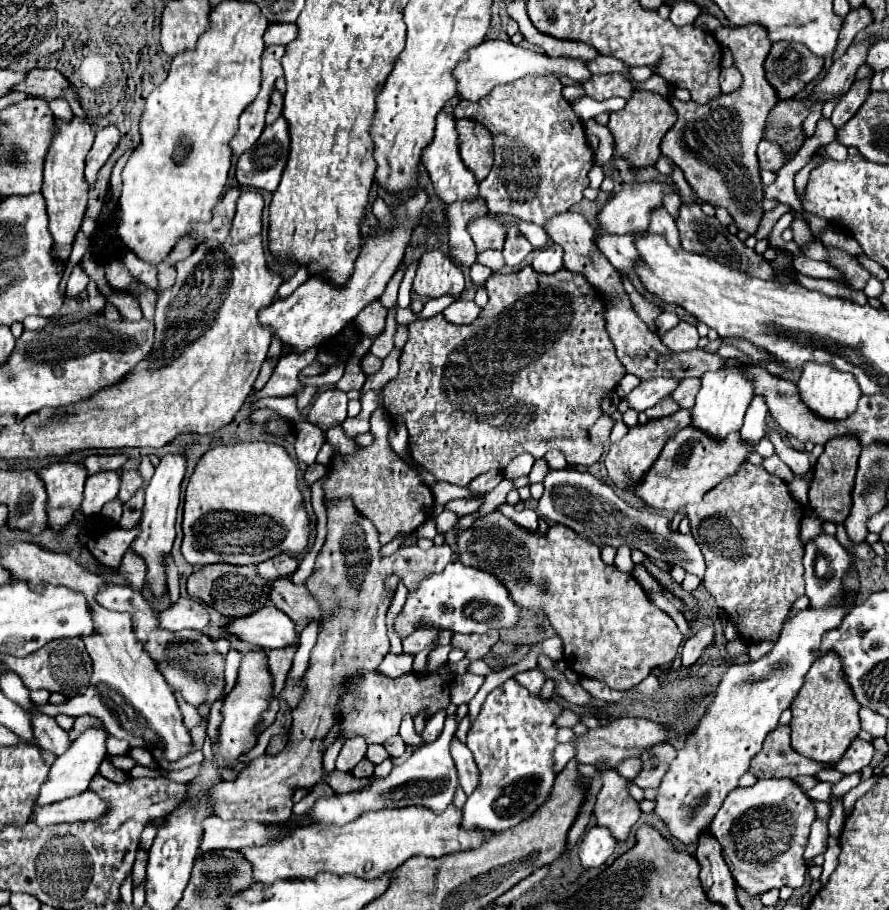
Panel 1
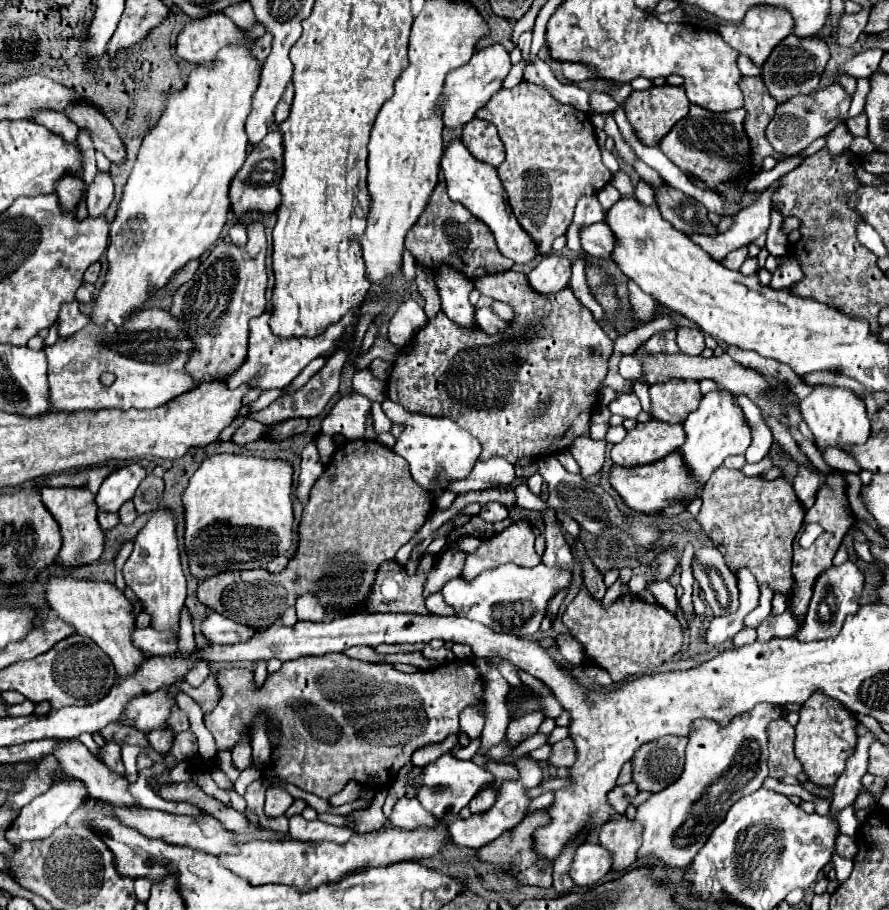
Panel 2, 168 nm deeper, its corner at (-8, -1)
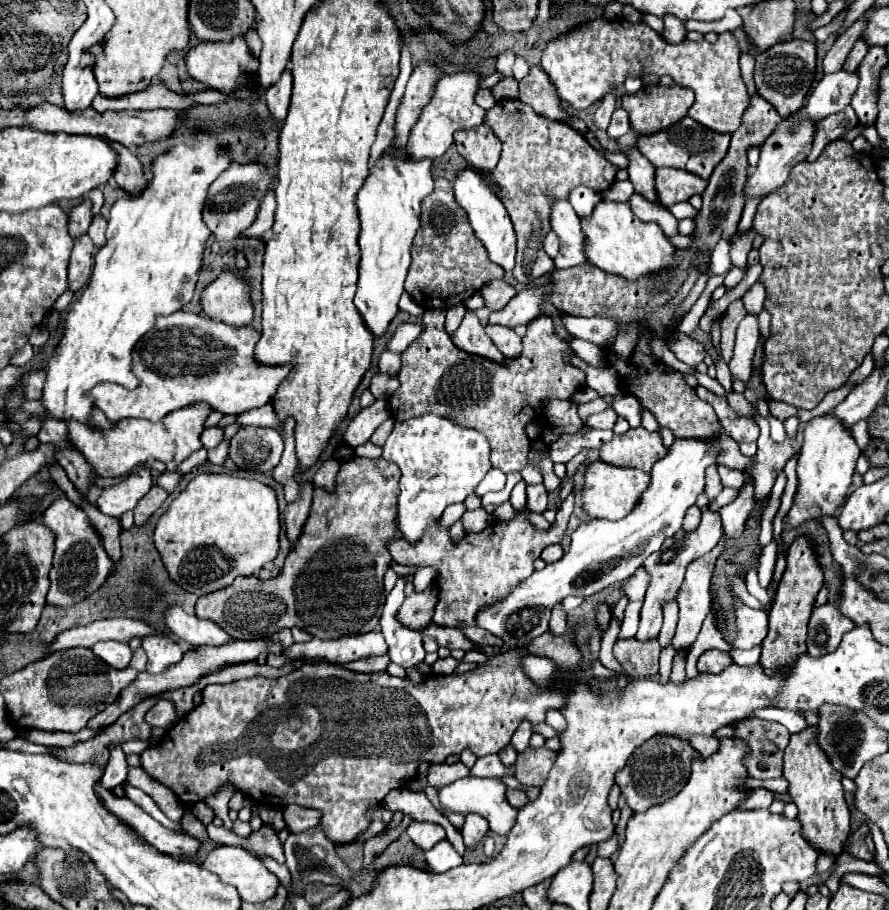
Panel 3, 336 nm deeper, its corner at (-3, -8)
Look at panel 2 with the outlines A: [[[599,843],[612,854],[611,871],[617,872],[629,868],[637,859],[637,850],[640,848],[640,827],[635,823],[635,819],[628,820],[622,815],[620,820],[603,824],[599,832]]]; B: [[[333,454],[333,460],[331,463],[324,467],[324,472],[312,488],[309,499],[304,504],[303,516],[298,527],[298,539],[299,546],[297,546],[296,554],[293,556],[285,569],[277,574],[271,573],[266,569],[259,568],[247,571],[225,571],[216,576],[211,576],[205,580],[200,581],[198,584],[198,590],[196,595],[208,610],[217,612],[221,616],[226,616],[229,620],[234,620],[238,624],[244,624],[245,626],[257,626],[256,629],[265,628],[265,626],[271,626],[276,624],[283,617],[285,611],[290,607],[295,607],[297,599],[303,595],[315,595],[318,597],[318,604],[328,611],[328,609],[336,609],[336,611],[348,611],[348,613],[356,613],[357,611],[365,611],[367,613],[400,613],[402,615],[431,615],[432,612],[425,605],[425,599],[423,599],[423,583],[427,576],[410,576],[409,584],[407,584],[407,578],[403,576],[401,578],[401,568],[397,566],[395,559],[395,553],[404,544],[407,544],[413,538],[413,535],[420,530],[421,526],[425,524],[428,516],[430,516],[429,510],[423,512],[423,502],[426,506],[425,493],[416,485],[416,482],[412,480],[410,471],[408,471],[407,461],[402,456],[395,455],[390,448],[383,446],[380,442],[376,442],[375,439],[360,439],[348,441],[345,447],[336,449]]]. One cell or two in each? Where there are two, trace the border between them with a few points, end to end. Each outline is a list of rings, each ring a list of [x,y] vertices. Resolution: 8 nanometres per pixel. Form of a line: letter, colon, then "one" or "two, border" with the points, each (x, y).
A: one
B: two, border (393, 561), (387, 560), (377, 570), (373, 588), (365, 601), (363, 609)

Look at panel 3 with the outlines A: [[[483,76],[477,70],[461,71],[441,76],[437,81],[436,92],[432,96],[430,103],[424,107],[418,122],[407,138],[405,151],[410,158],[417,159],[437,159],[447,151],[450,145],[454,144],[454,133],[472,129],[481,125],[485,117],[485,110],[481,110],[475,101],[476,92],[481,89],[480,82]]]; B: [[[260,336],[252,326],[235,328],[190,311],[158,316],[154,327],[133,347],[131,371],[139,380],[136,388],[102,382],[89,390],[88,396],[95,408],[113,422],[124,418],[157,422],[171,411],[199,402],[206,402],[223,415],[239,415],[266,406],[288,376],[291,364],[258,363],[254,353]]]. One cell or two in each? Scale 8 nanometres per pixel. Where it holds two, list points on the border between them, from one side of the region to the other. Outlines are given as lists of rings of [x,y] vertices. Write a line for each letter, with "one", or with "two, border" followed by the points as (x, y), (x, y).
A: one
B: one

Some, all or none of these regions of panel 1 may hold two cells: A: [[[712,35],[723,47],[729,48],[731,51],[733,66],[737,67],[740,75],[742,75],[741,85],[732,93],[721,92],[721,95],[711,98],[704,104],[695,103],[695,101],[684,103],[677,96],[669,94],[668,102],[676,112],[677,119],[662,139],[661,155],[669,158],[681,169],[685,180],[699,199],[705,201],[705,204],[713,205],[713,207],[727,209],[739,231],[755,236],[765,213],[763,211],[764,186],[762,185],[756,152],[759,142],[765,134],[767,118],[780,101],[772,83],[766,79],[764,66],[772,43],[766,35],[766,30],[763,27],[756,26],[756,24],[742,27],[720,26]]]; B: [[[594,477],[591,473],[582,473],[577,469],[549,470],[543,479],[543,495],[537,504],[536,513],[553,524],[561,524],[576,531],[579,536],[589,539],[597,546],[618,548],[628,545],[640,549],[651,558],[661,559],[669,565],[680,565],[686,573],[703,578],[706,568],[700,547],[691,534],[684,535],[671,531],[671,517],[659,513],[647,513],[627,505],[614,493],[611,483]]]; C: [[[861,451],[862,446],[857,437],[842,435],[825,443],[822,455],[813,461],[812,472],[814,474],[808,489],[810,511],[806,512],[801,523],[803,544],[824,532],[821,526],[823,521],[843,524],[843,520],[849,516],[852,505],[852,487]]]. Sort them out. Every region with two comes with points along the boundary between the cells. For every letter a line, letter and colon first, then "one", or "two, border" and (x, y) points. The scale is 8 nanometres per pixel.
A: one
B: one
C: one

